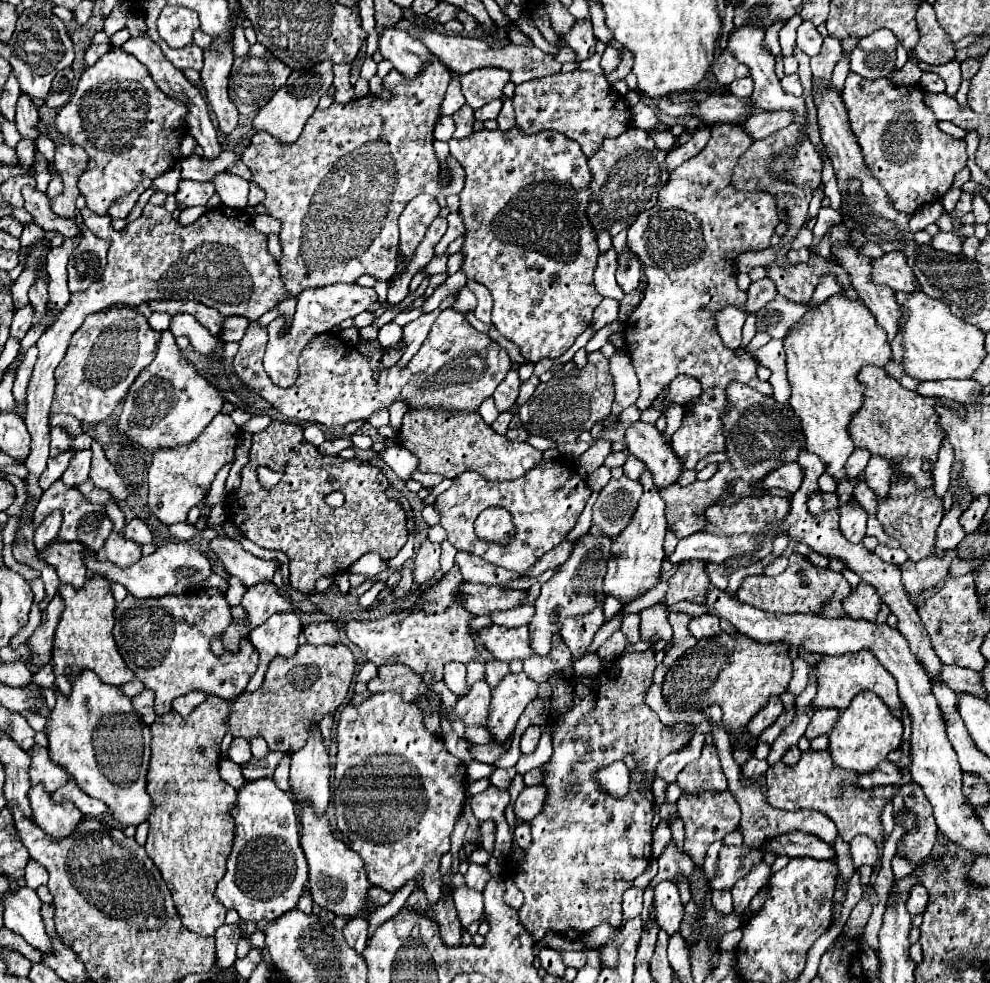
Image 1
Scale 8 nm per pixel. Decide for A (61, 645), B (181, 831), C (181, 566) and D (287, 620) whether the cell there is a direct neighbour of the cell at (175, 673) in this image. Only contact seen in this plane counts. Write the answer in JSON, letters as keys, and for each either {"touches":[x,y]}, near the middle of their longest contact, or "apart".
{"A":{"touches":[116,645]},"B":{"touches":[224,699]},"C":{"touches":[162,596]},"D":{"touches":[257,661]}}

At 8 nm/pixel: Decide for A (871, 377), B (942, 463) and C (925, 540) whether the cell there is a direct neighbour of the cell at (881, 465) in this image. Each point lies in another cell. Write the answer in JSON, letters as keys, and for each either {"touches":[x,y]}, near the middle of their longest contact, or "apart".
{"A":{"touches":[885,457]},"B":"apart","C":{"touches":[889,485]}}

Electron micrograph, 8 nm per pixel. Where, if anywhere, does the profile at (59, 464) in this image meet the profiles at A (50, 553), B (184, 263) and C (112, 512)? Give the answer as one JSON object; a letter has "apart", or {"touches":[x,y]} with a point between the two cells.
{"A":"apart","B":{"touches":[41,474]},"C":"apart"}

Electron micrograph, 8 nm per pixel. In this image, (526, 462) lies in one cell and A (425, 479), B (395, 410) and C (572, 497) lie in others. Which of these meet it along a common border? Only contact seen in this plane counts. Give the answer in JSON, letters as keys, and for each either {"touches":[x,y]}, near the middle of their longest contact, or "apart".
{"A":{"touches":[431,472]},"B":{"touches":[402,419]},"C":{"touches":[499,480]}}

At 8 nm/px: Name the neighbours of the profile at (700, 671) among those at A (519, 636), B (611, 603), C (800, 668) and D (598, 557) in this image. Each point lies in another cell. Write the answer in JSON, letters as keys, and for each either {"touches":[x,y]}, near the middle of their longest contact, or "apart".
{"A":"apart","B":"apart","C":{"touches":[791,675]},"D":"apart"}

